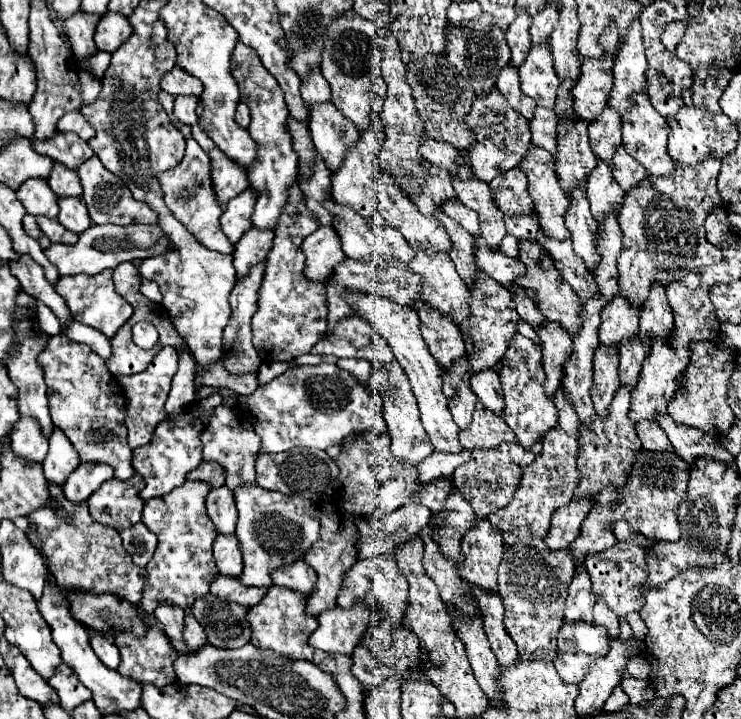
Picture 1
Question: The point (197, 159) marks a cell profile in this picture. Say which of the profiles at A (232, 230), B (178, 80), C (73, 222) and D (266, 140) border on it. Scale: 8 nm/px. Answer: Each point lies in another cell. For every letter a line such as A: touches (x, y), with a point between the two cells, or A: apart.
A: touches (223, 231)
B: touches (168, 92)
C: apart
D: apart

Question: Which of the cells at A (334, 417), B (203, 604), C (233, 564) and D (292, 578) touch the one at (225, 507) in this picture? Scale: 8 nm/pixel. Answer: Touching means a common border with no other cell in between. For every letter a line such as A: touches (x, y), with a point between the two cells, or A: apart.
A: apart
B: apart
C: touches (225, 536)
D: apart

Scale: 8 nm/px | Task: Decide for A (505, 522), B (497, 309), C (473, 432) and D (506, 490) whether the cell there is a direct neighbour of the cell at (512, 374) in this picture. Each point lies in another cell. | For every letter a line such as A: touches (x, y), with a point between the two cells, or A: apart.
A: touches (558, 421)
B: touches (507, 349)
C: touches (510, 427)
D: touches (524, 447)

